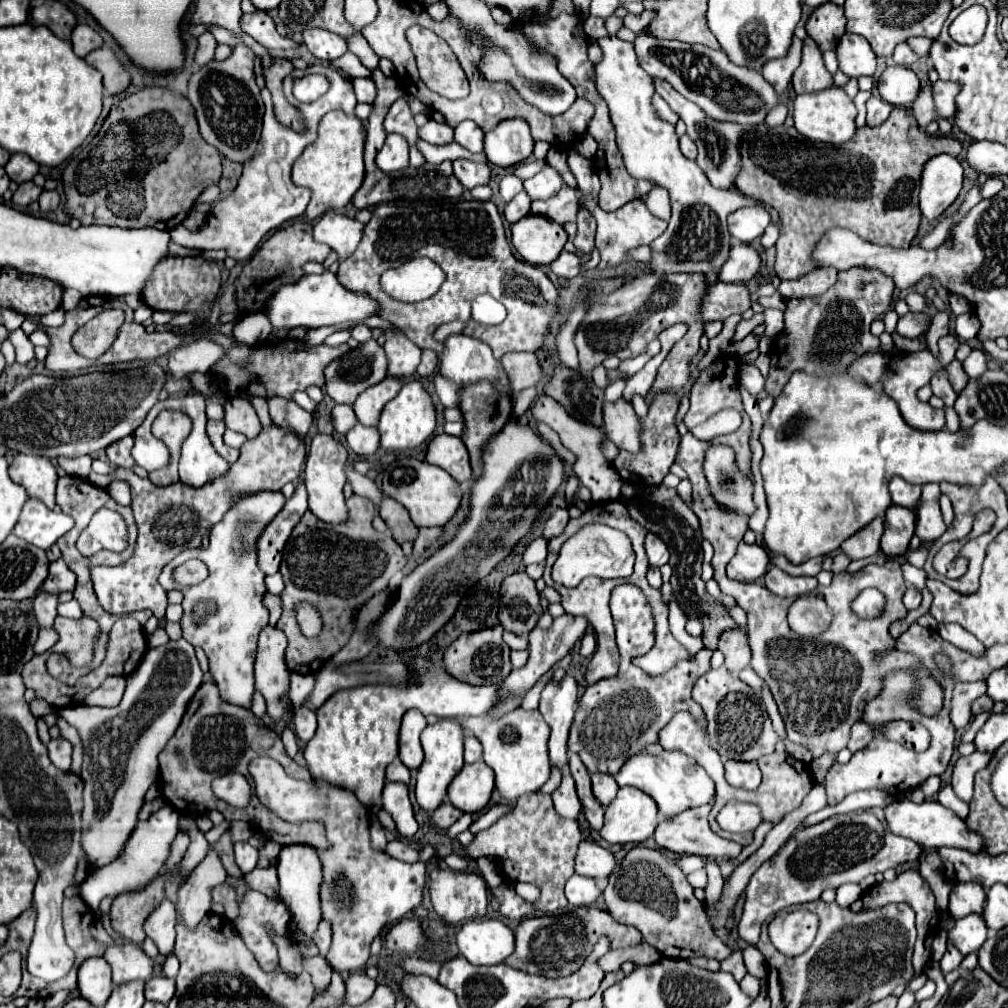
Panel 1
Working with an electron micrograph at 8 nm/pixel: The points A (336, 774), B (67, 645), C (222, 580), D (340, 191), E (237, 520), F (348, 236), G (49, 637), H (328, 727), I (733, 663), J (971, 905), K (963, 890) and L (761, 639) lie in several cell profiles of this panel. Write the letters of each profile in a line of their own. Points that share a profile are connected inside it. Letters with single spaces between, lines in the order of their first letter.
A H
B
C E
D
F
G
I
J K
L

